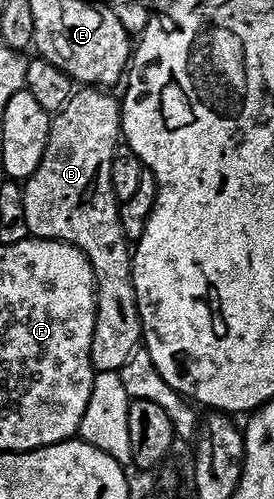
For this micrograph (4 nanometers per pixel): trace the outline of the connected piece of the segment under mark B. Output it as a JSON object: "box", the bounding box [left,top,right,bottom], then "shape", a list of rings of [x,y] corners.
{"box":[23,88,142,372],"shape":[[[80,88],[73,93],[71,100],[61,110],[55,111],[52,118],[50,136],[46,140],[46,152],[42,152],[42,160],[38,164],[38,168],[34,168],[32,175],[23,183],[24,215],[26,216],[29,235],[33,238],[50,238],[58,242],[69,242],[72,246],[77,246],[87,256],[88,262],[92,266],[92,276],[96,288],[96,319],[94,320],[94,336],[90,344],[90,360],[92,361],[93,371],[96,372],[102,370],[115,370],[118,372],[122,368],[122,364],[126,364],[132,359],[132,353],[138,349],[142,342],[140,313],[136,307],[136,293],[132,287],[130,243],[127,236],[122,232],[120,207],[116,194],[112,191],[112,185],[110,184],[110,160],[114,156],[114,148],[122,138],[122,131],[120,129],[120,102],[117,99],[112,99],[108,94],[111,93],[104,88]]]}

